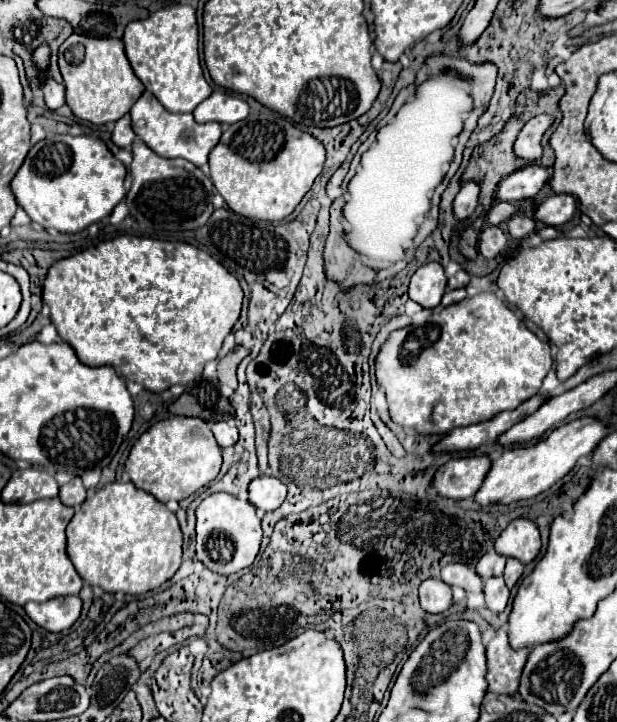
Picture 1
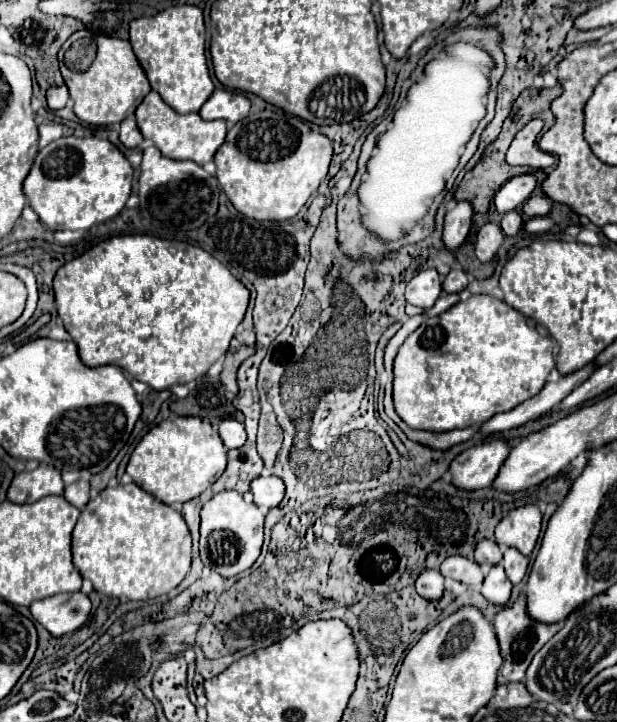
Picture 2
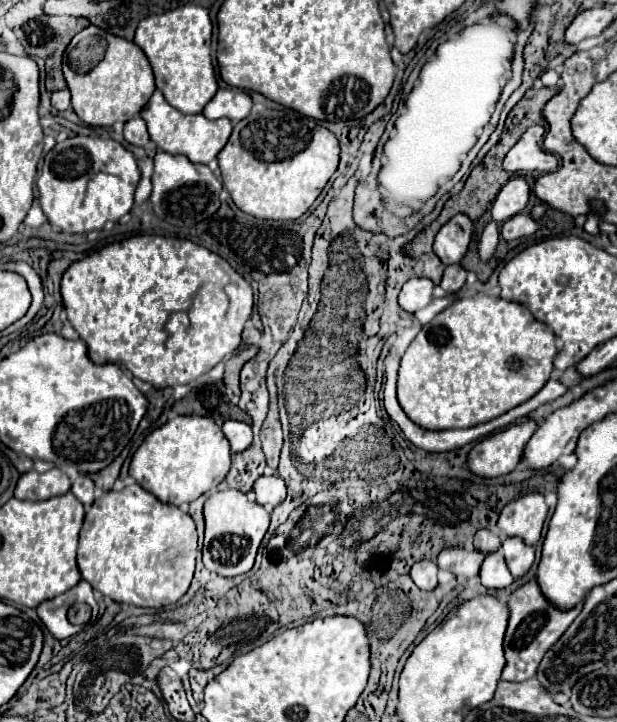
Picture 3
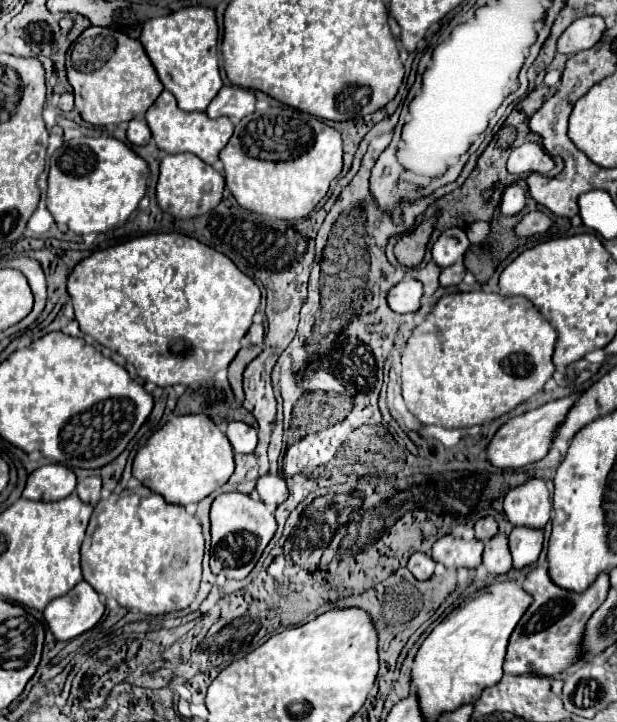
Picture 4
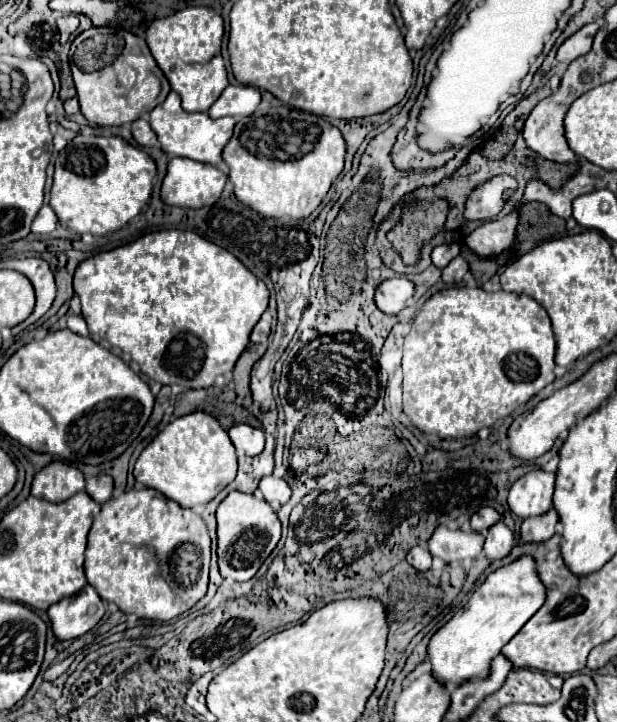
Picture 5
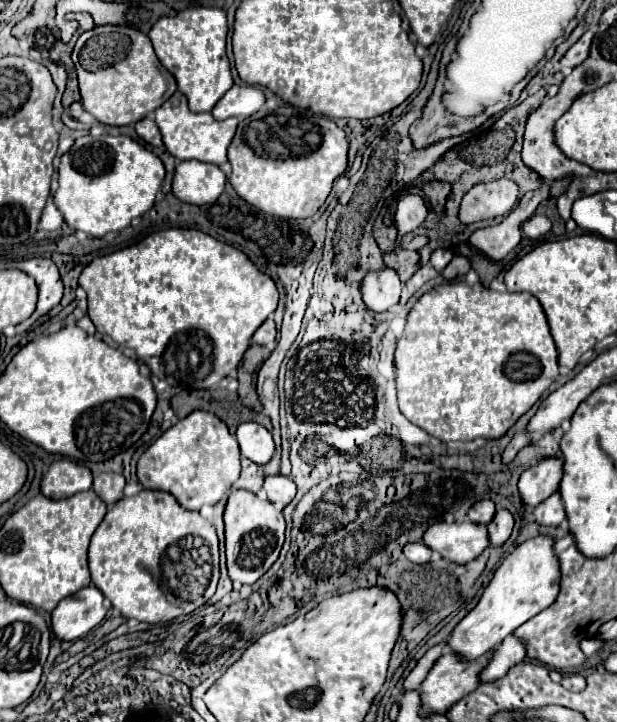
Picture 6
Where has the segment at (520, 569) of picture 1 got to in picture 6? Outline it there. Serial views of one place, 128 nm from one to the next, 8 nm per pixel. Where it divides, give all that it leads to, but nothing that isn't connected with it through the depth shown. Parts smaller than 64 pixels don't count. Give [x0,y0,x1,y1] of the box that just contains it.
[532,492,566,526]

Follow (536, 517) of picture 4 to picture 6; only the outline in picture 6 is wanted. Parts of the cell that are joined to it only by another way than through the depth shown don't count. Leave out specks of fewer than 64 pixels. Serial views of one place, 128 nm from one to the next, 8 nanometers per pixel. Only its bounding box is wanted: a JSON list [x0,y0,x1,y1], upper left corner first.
[518,458,562,506]

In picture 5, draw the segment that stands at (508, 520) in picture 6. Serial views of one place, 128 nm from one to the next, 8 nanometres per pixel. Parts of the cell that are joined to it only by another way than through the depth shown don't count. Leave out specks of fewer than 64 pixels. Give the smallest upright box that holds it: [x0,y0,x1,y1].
[484,520,512,560]

